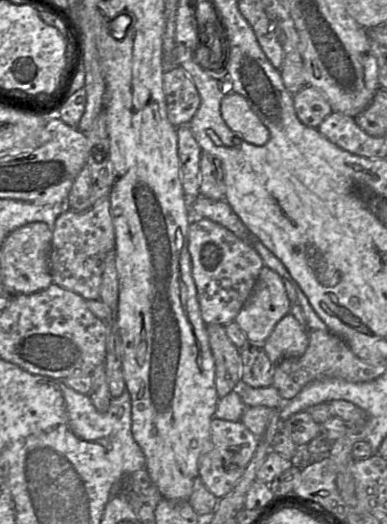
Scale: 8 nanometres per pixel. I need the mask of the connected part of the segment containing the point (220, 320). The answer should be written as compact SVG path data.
M209 219L192 222L188 239L192 276L197 288L201 316L207 326L226 326L235 321L250 297L264 262L251 244Z

